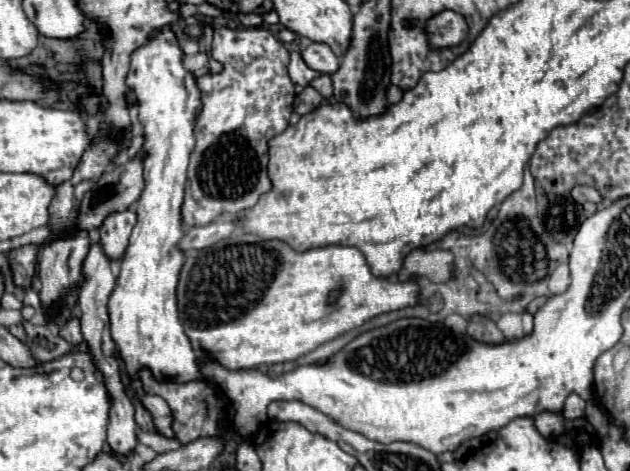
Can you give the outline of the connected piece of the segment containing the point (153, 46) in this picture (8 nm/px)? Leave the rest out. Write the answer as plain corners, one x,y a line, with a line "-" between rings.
162,29
144,47
134,51
126,77
138,105
138,121
144,129
144,191
138,199
138,223
122,257
122,271
110,295
110,331
118,353
130,371
150,367
158,379
198,379
200,369
178,315
176,285
186,261
178,247
184,237
182,203
186,169
194,149
194,123
202,111
196,77
184,69
184,51
172,29

